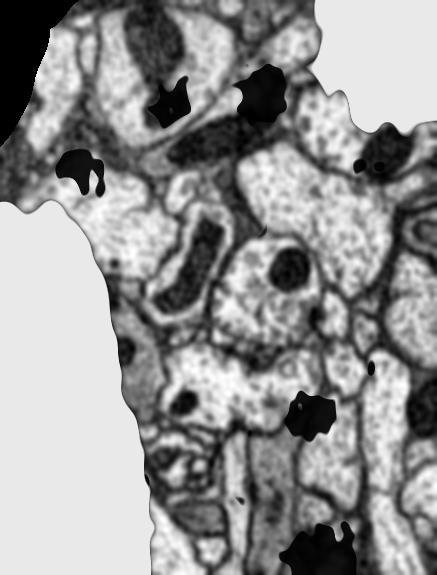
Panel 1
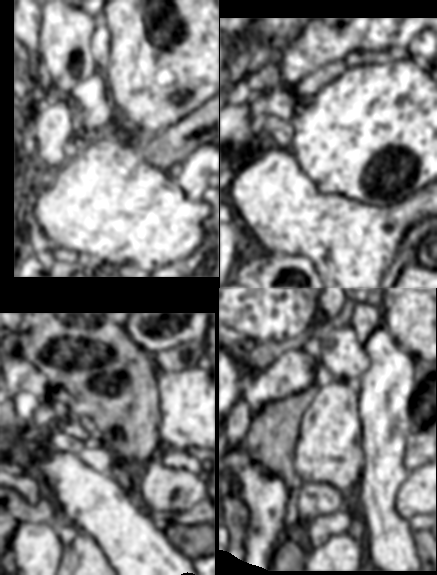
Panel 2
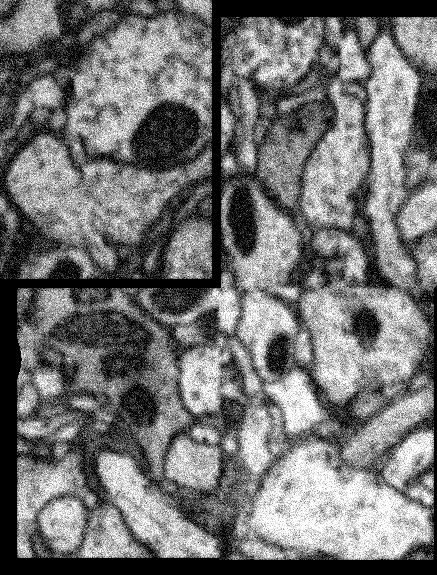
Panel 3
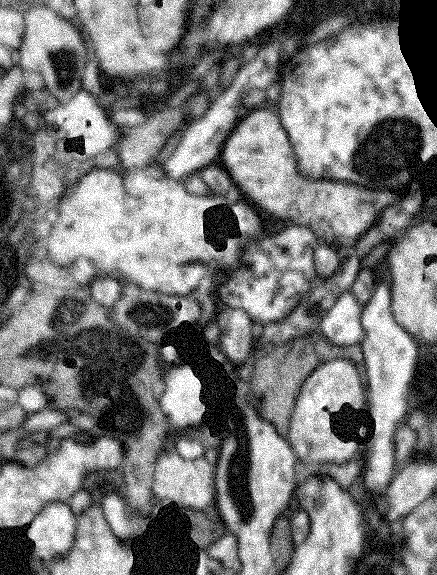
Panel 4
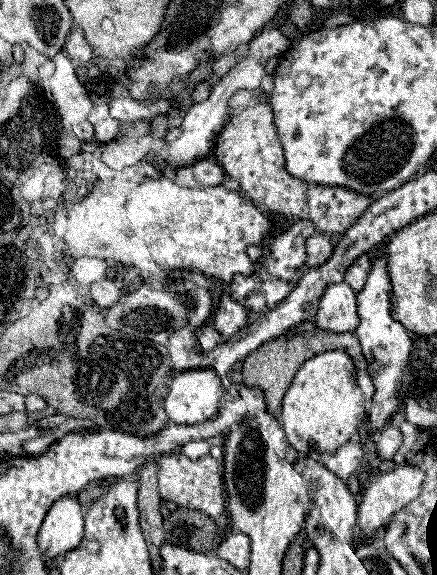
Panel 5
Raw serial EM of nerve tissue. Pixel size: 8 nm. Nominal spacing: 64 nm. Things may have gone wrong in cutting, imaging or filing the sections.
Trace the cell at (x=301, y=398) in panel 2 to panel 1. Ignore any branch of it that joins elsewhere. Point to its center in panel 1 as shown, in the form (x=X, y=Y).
(x=272, y=457)

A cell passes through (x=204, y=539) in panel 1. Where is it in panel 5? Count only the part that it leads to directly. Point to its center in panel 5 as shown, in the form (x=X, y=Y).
(x=236, y=549)

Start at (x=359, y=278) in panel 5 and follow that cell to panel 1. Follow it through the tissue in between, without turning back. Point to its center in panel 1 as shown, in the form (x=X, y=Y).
(x=366, y=332)

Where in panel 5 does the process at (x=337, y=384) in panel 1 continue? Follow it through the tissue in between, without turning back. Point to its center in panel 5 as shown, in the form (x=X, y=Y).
(x=338, y=308)

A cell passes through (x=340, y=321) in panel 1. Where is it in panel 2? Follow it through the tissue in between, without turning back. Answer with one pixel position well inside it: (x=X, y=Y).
(x=334, y=297)

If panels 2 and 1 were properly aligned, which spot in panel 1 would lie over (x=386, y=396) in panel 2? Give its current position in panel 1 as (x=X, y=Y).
(x=387, y=400)

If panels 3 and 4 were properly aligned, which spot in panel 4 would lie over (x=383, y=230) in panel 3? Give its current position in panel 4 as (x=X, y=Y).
(x=378, y=503)

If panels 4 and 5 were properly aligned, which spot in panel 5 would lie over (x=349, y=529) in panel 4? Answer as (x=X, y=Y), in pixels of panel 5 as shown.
(x=342, y=525)

